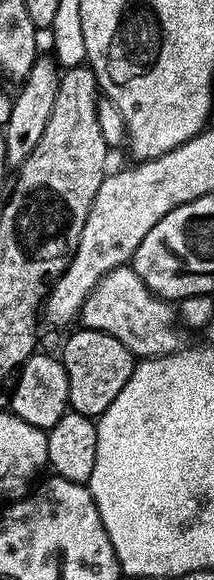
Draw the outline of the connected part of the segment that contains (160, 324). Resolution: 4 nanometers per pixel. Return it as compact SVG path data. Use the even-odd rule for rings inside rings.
M116 266L97 282L83 304L81 324L85 328L113 334L113 338L117 338L117 342L126 346L136 358L168 356L180 351L185 344L179 333L181 321L176 305L151 292L130 266Z

